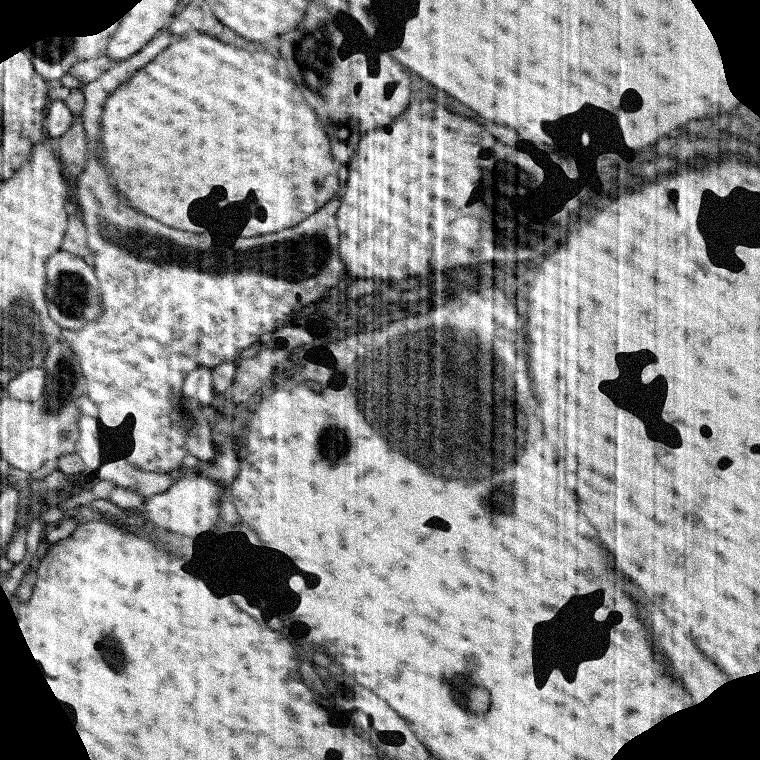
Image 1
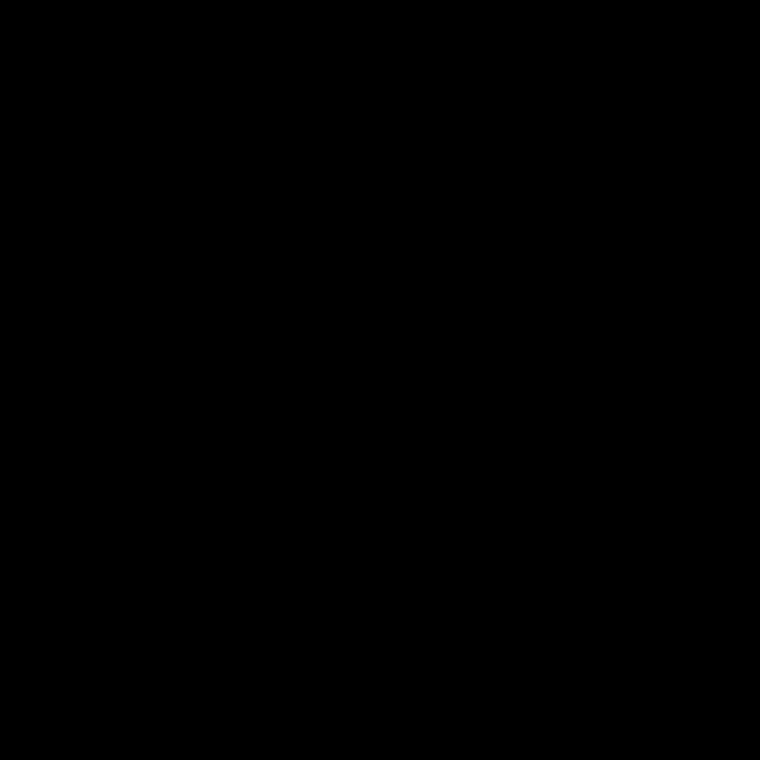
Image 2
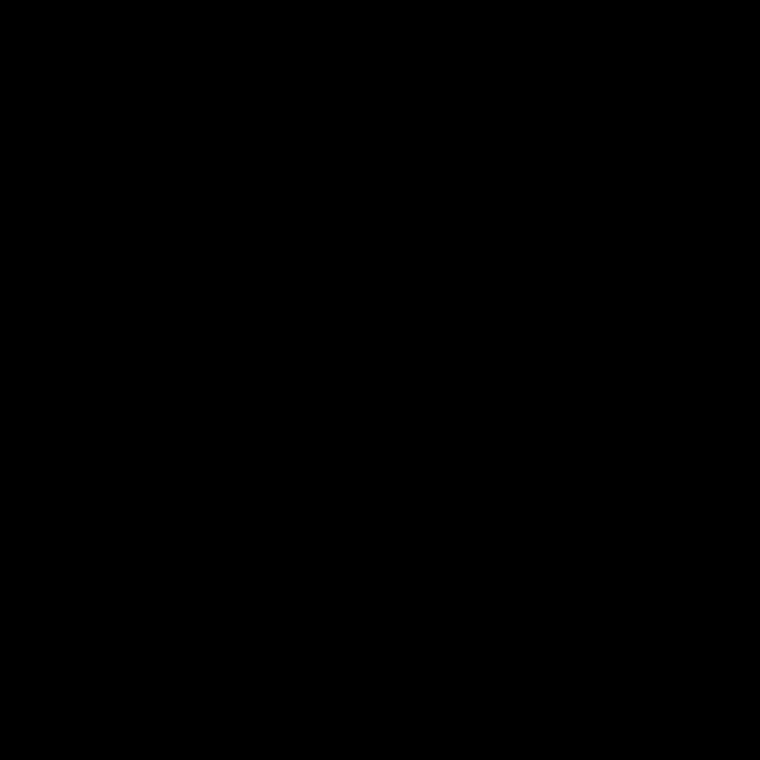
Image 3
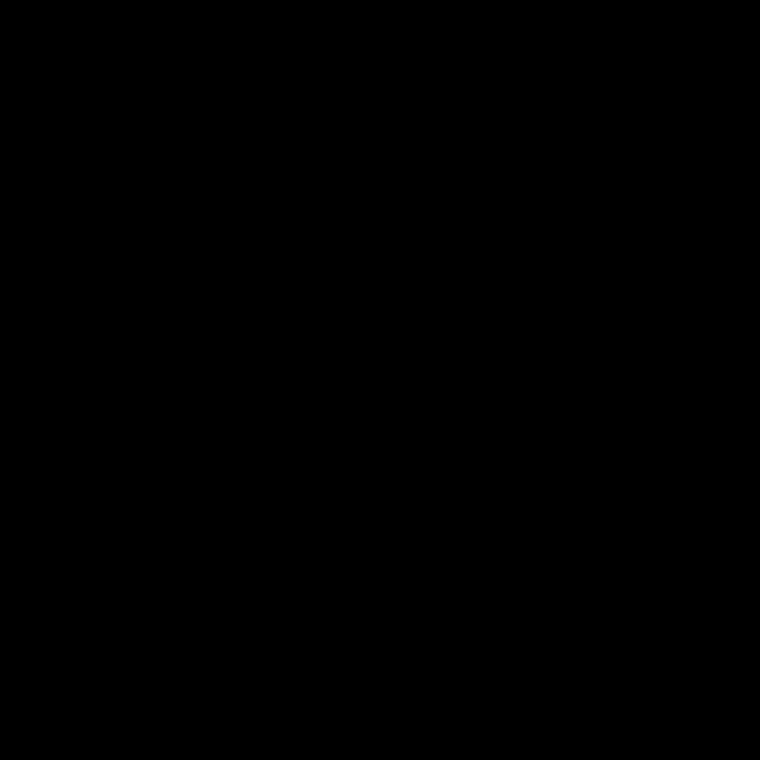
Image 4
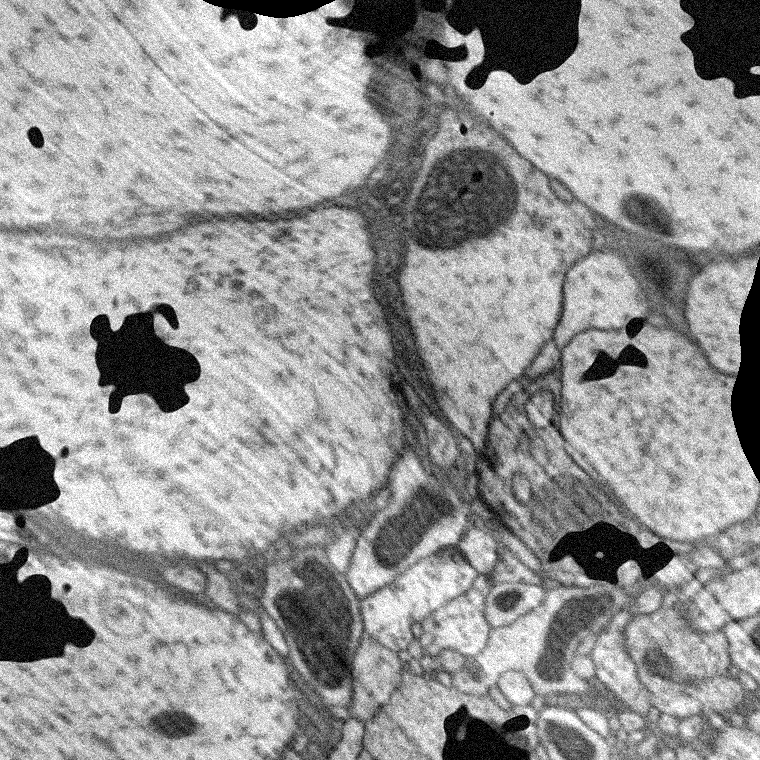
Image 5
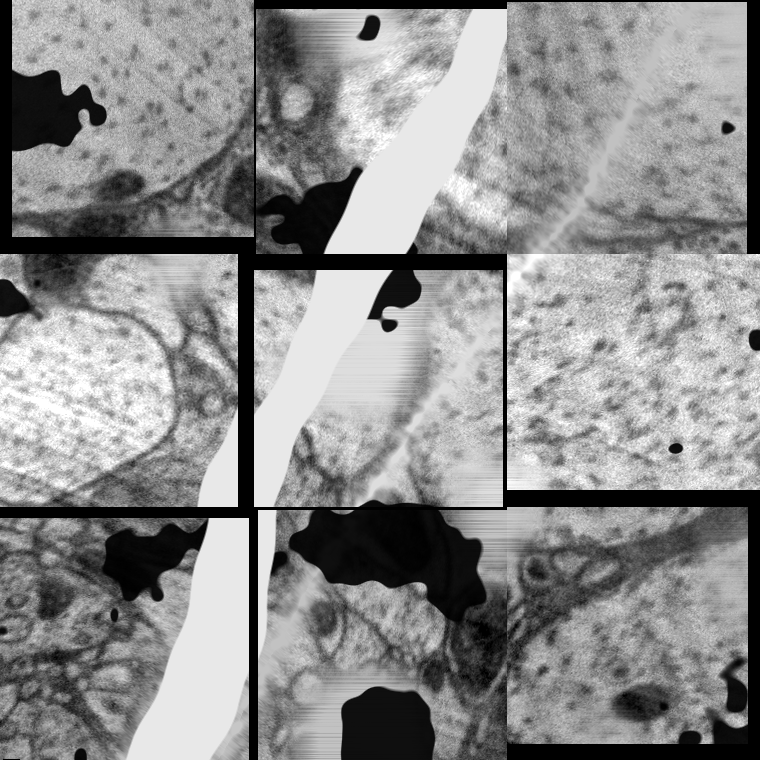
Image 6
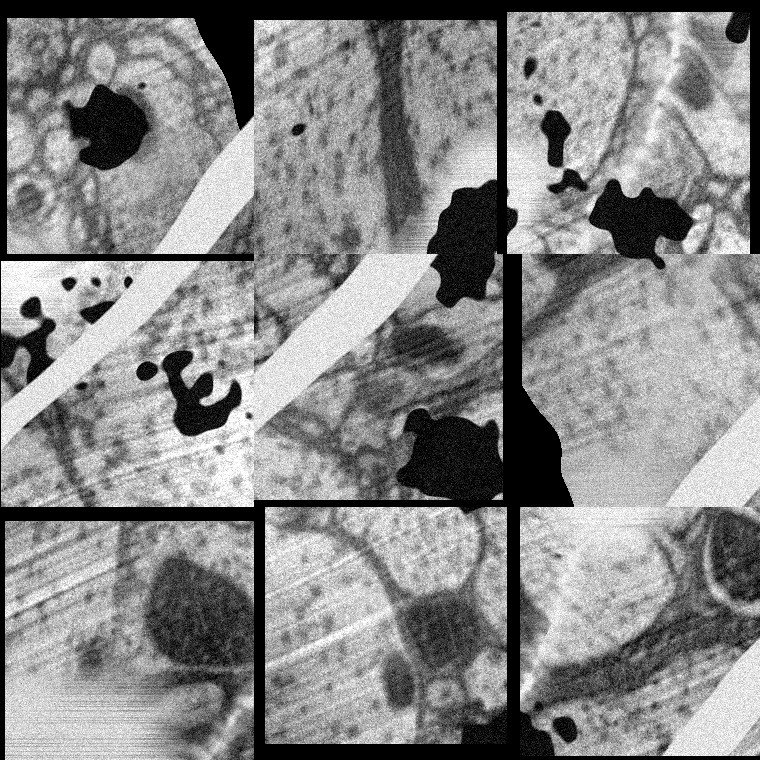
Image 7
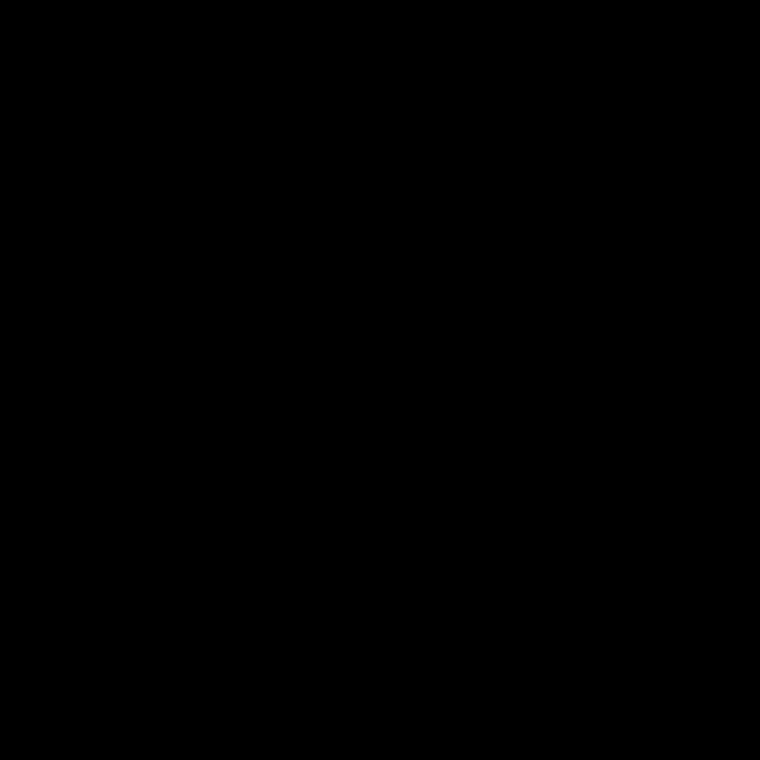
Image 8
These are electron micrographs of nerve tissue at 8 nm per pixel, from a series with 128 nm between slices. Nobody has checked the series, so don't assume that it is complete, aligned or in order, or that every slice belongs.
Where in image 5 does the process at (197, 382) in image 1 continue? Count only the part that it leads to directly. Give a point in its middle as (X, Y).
(477, 548)

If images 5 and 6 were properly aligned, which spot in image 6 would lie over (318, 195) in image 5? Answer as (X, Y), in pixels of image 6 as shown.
(470, 232)

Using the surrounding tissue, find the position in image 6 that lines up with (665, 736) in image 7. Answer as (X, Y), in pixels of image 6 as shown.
(512, 365)

